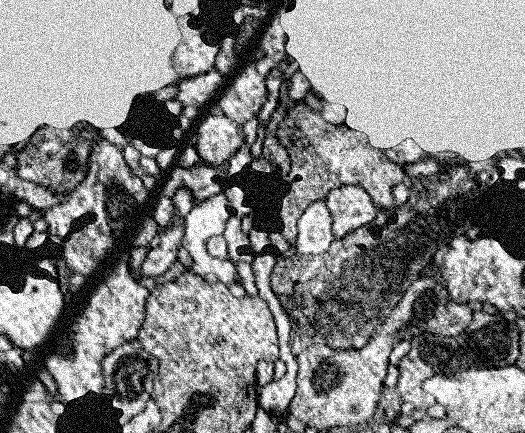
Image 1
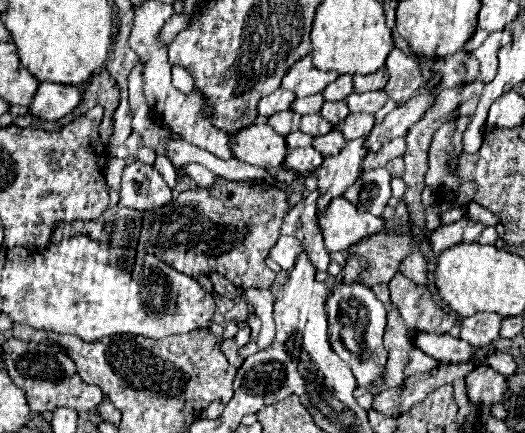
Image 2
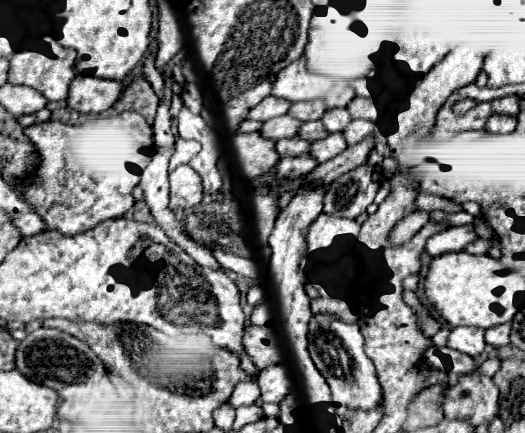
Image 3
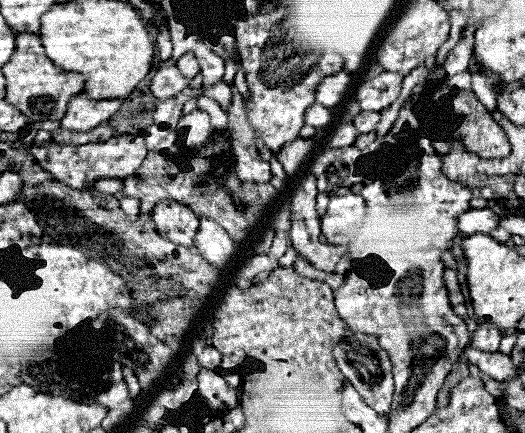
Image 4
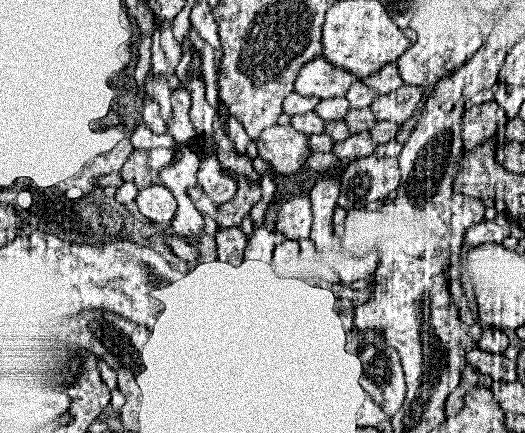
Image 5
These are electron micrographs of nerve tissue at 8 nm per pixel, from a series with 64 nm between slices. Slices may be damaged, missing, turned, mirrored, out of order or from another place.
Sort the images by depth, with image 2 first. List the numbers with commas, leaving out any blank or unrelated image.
2, 3, 5, 4, 1

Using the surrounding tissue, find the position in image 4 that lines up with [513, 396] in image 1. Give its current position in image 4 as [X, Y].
[29, 417]

